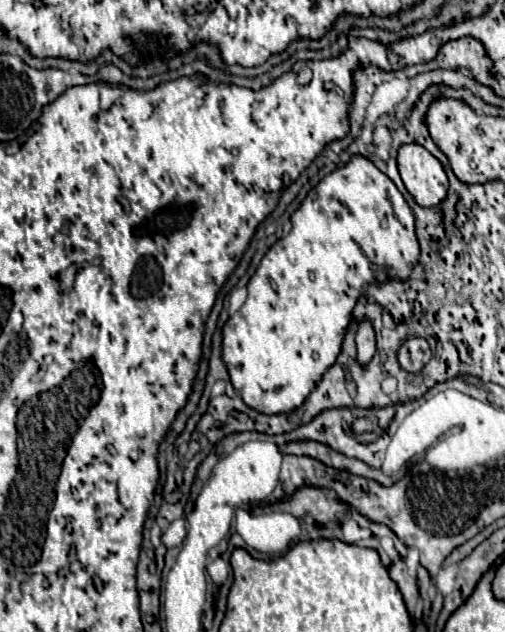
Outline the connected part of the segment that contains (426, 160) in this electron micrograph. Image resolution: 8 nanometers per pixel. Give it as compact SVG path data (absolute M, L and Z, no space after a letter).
M403 145L398 150L399 173L407 191L421 207L437 207L447 193L449 181L443 165L421 145Z

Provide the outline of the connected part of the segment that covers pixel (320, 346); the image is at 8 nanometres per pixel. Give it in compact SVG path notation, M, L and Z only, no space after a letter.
M353 157L345 167L321 179L293 213L291 225L289 235L267 251L251 277L243 307L223 327L223 361L227 363L231 383L251 409L265 415L297 409L327 367L335 363L351 323L351 311L363 287L369 283L387 283L387 279L407 281L419 261L413 211L395 183L365 157Z

